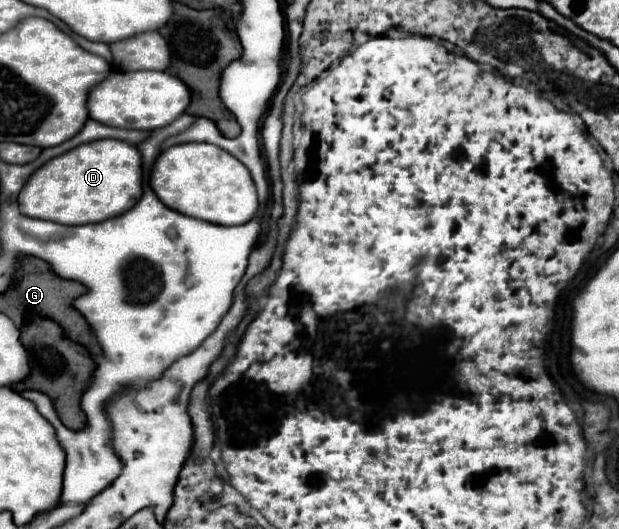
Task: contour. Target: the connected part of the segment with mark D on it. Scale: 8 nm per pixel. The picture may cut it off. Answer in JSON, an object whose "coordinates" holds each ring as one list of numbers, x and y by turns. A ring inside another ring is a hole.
{"coordinates":[[95,140,81,144,35,170,19,192,19,210,29,218,77,226,103,222,133,208,141,198,141,156,123,140]]}

